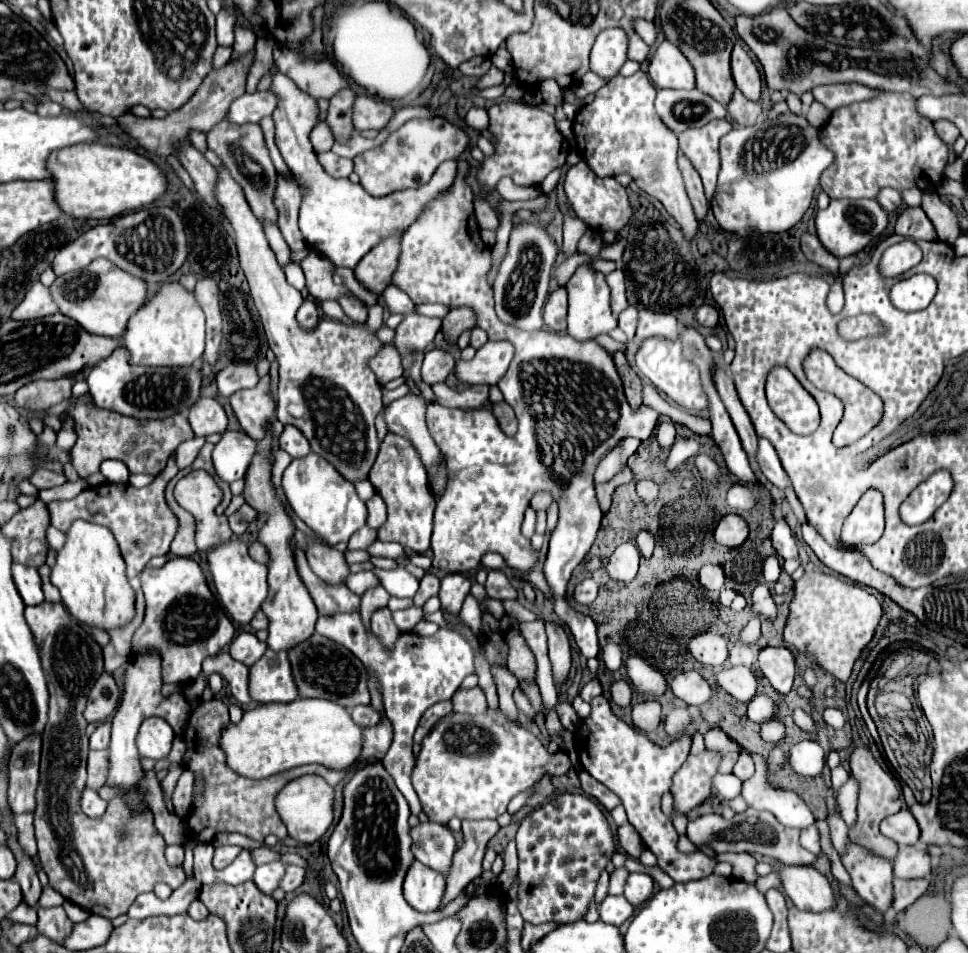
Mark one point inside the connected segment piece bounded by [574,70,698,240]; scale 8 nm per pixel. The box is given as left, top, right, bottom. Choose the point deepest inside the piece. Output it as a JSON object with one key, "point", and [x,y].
{"point":[619,132]}

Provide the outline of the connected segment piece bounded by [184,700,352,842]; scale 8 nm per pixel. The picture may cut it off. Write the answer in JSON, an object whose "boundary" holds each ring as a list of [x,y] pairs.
{"boundary":[[[220,700],[200,702],[192,710],[190,720],[188,720],[188,730],[192,730],[194,738],[184,738],[184,742],[188,746],[186,756],[184,756],[184,766],[190,768],[194,774],[202,774],[206,780],[206,792],[204,792],[202,800],[194,802],[190,816],[186,820],[188,832],[196,842],[210,842],[218,832],[240,832],[240,834],[246,834],[246,836],[258,840],[258,842],[264,842],[264,838],[268,834],[274,834],[274,836],[278,836],[278,840],[284,840],[288,836],[288,832],[286,832],[282,818],[276,812],[276,806],[274,806],[276,794],[290,780],[304,776],[304,774],[324,776],[328,780],[328,784],[336,786],[352,770],[352,766],[346,770],[330,770],[320,764],[310,764],[310,766],[292,768],[286,774],[278,774],[276,782],[258,782],[252,778],[244,778],[238,772],[228,768],[224,750],[220,748],[220,736],[228,724],[230,724],[228,706],[222,704]]]}

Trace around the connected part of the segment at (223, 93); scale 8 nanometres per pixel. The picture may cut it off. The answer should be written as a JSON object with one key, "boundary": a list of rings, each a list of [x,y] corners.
{"boundary":[[[252,56],[240,58],[236,62],[228,62],[224,68],[220,70],[212,70],[204,82],[200,84],[200,88],[196,90],[190,100],[180,109],[170,112],[166,118],[156,120],[156,118],[136,118],[134,114],[126,112],[124,116],[120,116],[120,124],[126,132],[130,132],[148,152],[154,152],[158,156],[170,156],[172,154],[172,140],[176,140],[176,136],[184,136],[188,138],[188,130],[190,128],[198,128],[202,132],[212,130],[218,122],[220,116],[224,116],[224,108],[228,108],[228,104],[232,100],[236,100],[236,96],[244,94],[244,84],[246,84],[246,64],[248,60],[252,60]]]}

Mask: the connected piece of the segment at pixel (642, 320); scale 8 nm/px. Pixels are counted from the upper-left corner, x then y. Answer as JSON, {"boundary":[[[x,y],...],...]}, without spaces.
{"boundary":[[[642,310],[638,318],[638,330],[636,338],[646,340],[650,336],[664,336],[670,340],[676,340],[680,336],[678,322],[672,314],[662,314],[662,312],[652,312],[652,310]]]}

